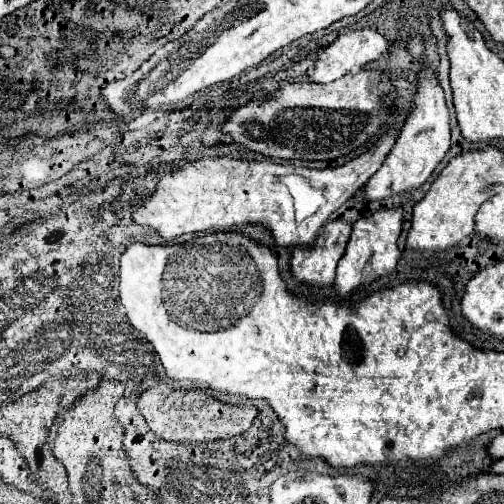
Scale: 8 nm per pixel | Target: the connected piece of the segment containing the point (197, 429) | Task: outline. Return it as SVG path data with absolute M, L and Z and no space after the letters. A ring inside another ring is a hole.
M158 383L152 385L150 389L146 389L138 401L136 401L140 413L148 419L150 429L166 441L176 441L176 443L210 443L216 439L224 439L224 437L232 437L240 433L240 411L244 411L244 415L248 417L248 421L252 421L258 411L256 407L248 407L248 405L230 405L224 403L220 399L216 399L210 391L206 389L184 389L184 387L172 387L168 383Z

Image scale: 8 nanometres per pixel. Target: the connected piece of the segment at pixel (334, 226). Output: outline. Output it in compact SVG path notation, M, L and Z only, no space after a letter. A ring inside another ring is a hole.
M334 219L322 227L322 233L312 245L314 249L294 247L290 261L294 277L308 285L332 285L336 265L344 255L350 233L352 225L348 221Z

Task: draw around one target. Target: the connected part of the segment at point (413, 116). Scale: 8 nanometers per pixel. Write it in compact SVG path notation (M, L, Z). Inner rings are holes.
M420 67L418 73L418 87L414 95L412 111L402 127L398 141L394 143L392 151L388 153L384 165L376 171L376 175L364 185L362 193L368 201L386 199L400 191L418 189L436 169L436 165L444 159L450 147L450 125L448 125L448 107L444 101L444 91L436 81L436 73L430 67Z

